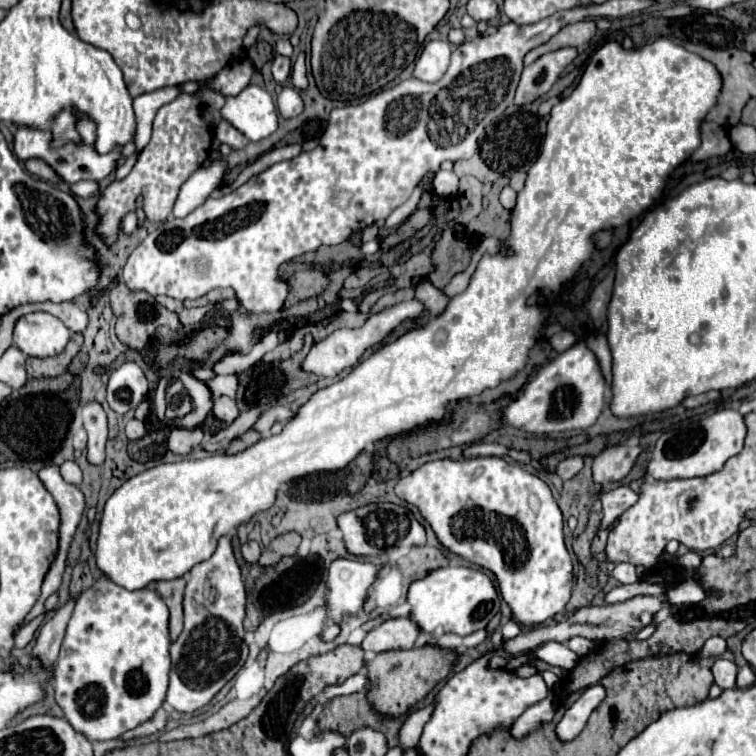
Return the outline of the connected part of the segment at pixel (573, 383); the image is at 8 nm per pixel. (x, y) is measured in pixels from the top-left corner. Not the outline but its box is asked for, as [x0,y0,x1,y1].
[504,339,606,435]

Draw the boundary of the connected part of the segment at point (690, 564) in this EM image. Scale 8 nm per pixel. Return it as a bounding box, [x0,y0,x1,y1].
[679,551,703,569]

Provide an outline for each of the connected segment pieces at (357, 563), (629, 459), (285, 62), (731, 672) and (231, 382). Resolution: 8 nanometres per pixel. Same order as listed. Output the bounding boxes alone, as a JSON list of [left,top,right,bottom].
[[322,559,378,641],[592,445,642,485],[272,55,292,83],[712,657,738,689],[204,375,238,399]]

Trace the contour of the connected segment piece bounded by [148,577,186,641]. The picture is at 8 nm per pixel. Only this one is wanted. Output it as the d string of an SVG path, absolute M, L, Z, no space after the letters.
M184 577L172 581L152 581L148 587L158 591L170 609L170 639L174 641L182 631L182 599L184 599Z

